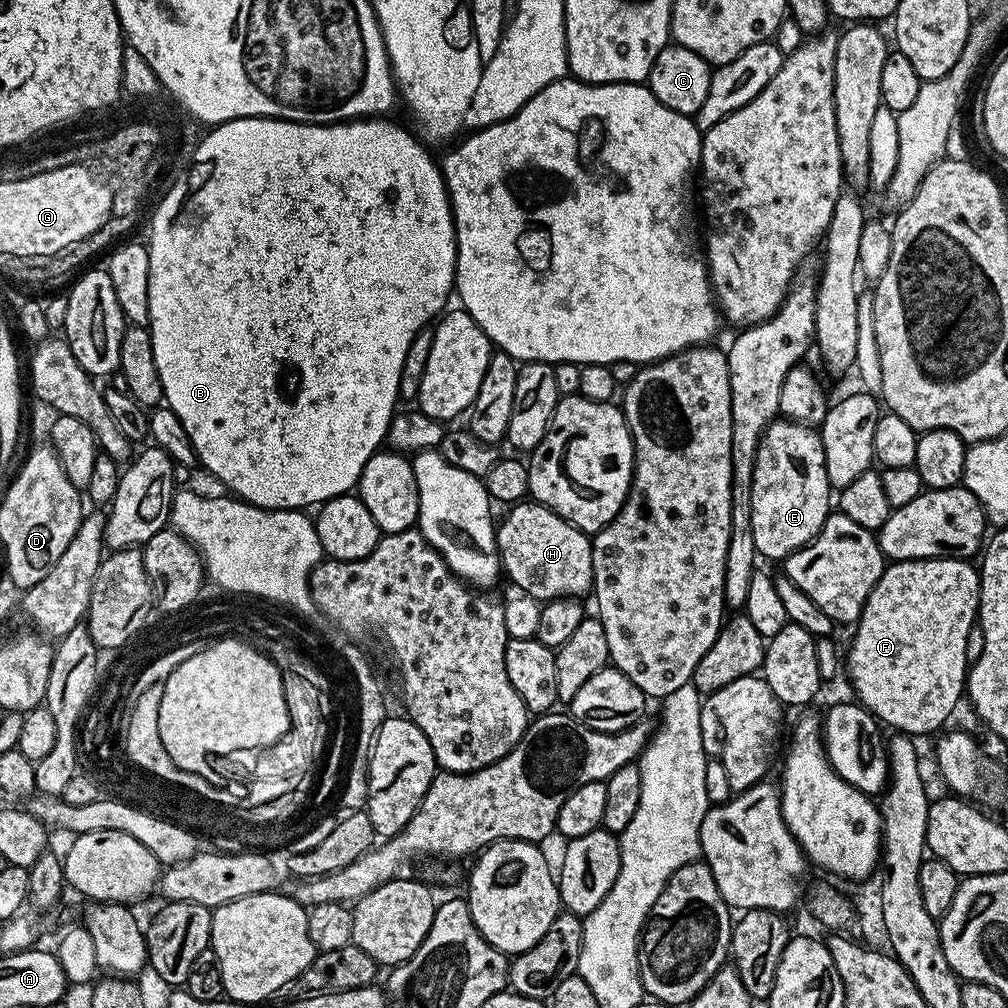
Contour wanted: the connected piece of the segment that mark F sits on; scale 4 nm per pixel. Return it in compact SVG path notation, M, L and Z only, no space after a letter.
M954 558L889 563L866 598L854 628L856 633L852 636L852 645L848 648L846 668L848 664L848 676L856 691L855 699L881 725L889 724L897 733L913 738L921 738L927 732L939 733L951 718L960 696L962 700L966 692L965 680L970 667L966 642L978 620L979 602L980 573L975 563Z

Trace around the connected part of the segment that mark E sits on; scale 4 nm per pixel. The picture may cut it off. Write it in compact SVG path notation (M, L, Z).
M777 418L760 436L758 454L754 458L754 484L752 486L752 529L754 546L761 557L783 562L791 552L797 552L814 539L826 522L830 485L824 465L824 447L819 431L807 424Z

